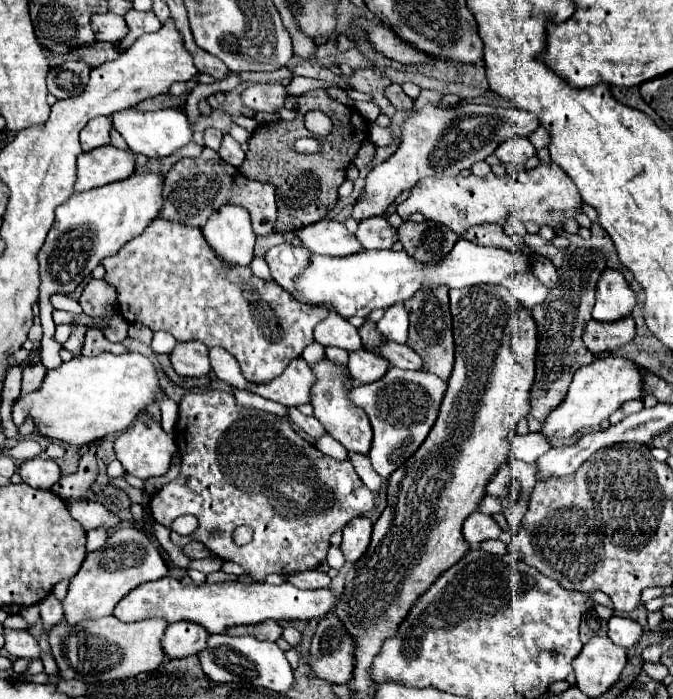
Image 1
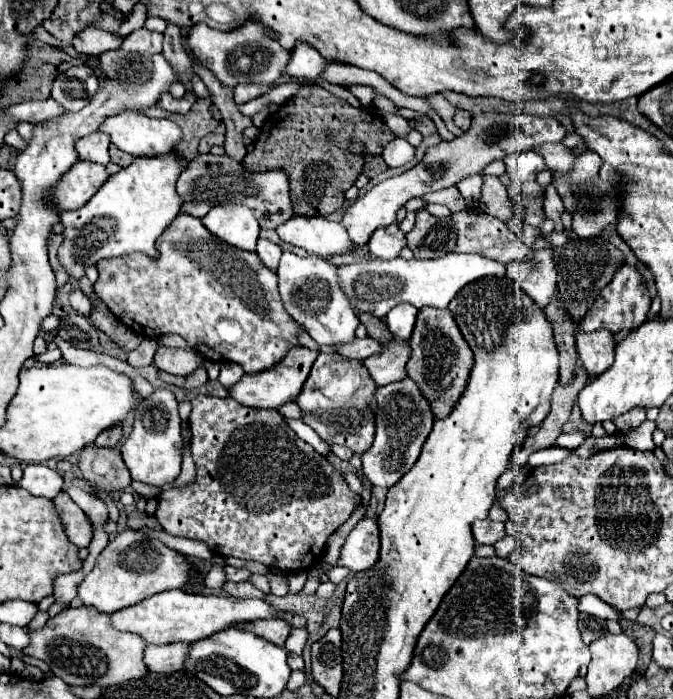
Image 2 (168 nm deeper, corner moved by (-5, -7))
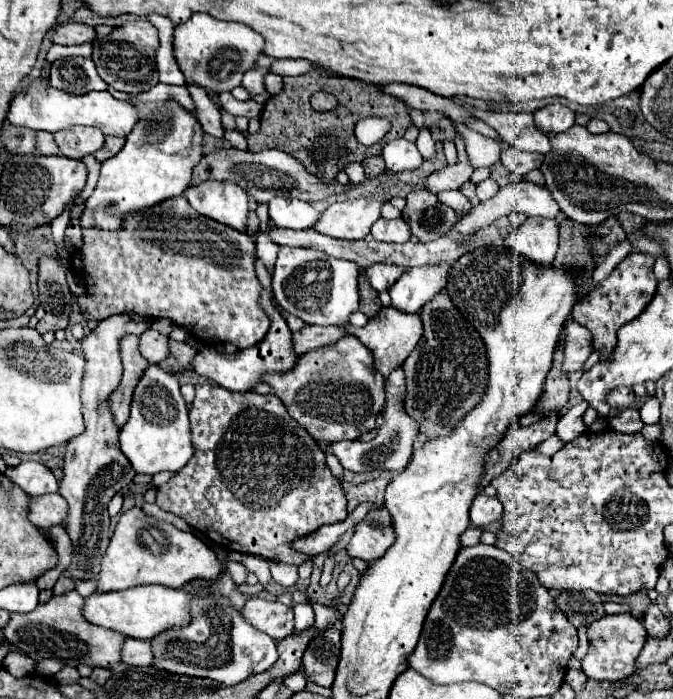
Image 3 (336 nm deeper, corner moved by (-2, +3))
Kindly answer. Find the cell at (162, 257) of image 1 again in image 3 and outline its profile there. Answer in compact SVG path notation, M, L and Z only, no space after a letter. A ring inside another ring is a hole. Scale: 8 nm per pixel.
M176 196L176 200L164 200L164 204L156 204L156 208L148 208L148 212L132 212L124 218L124 230L120 232L100 232L100 230L88 230L84 232L82 236L82 248L78 248L74 252L74 258L72 258L72 270L80 276L88 276L90 280L90 288L84 284L84 292L76 298L78 306L80 306L80 314L84 320L102 320L106 316L112 316L116 312L136 312L144 318L168 318L172 320L174 324L186 328L190 332L192 338L196 338L196 342L200 342L202 346L216 346L218 342L232 342L236 344L240 350L242 348L248 348L248 346L254 346L258 344L266 332L268 332L268 326L270 326L270 320L268 316L264 314L264 310L260 310L258 306L258 298L260 298L260 282L256 278L256 272L254 272L254 258L256 258L256 244L252 240L252 236L248 236L246 232L238 232L238 230L232 230L220 222L212 222L210 218L206 216L200 216L184 196Z

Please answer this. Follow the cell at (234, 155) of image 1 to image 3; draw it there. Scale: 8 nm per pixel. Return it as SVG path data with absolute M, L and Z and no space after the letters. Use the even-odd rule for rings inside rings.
M228 130L224 138L226 138L234 148L238 148L238 150L246 150L246 148L248 148L244 134L242 134L242 132L238 132L238 130Z

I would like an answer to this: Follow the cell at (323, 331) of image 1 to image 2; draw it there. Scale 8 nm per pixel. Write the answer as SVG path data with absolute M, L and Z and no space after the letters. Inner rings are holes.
M283 252L277 276L279 276L279 294L283 298L285 310L291 314L293 320L305 326L305 330L315 342L341 346L355 340L355 328L359 326L359 318L353 312L347 296L337 286L335 264L329 264L313 254L297 256L293 252Z

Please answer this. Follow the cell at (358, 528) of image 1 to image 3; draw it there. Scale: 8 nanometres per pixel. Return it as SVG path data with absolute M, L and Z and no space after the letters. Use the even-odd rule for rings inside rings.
M376 508L362 522L358 522L346 550L354 558L372 562L384 556L384 552L394 544L394 540L396 538L392 532L392 518L388 516L388 510Z

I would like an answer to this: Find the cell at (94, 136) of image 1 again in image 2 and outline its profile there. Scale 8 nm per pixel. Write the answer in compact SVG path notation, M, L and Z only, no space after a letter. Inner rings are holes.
M97 130L97 132L77 140L75 150L79 152L81 160L107 164L109 162L109 144L111 144L111 138L107 138L107 134Z

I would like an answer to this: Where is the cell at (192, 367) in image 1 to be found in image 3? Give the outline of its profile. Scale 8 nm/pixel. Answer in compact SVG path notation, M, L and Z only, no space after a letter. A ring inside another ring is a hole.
M146 328L138 338L138 350L148 362L160 364L168 356L168 336Z

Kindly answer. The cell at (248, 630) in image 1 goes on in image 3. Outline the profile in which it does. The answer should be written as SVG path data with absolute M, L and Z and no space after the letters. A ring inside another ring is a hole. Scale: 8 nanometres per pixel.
M252 596L246 602L242 616L274 640L282 640L294 632L294 612L282 602Z

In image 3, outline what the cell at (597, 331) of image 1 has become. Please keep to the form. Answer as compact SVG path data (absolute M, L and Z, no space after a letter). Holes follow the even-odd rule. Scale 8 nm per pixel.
M566 320L564 338L556 346L556 350L562 350L562 354L564 354L564 370L566 372L582 370L586 358L592 352L590 340L592 340L592 336L584 326L576 324L574 320Z

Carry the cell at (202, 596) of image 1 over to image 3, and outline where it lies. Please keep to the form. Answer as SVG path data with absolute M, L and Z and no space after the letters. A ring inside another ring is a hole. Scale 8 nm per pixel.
M156 584L134 586L128 590L120 590L120 592L94 592L86 598L82 612L90 624L96 624L102 628L114 628L126 638L150 640L162 630L188 624L190 600L192 600L192 594L184 590L172 590L172 588L156 586Z

